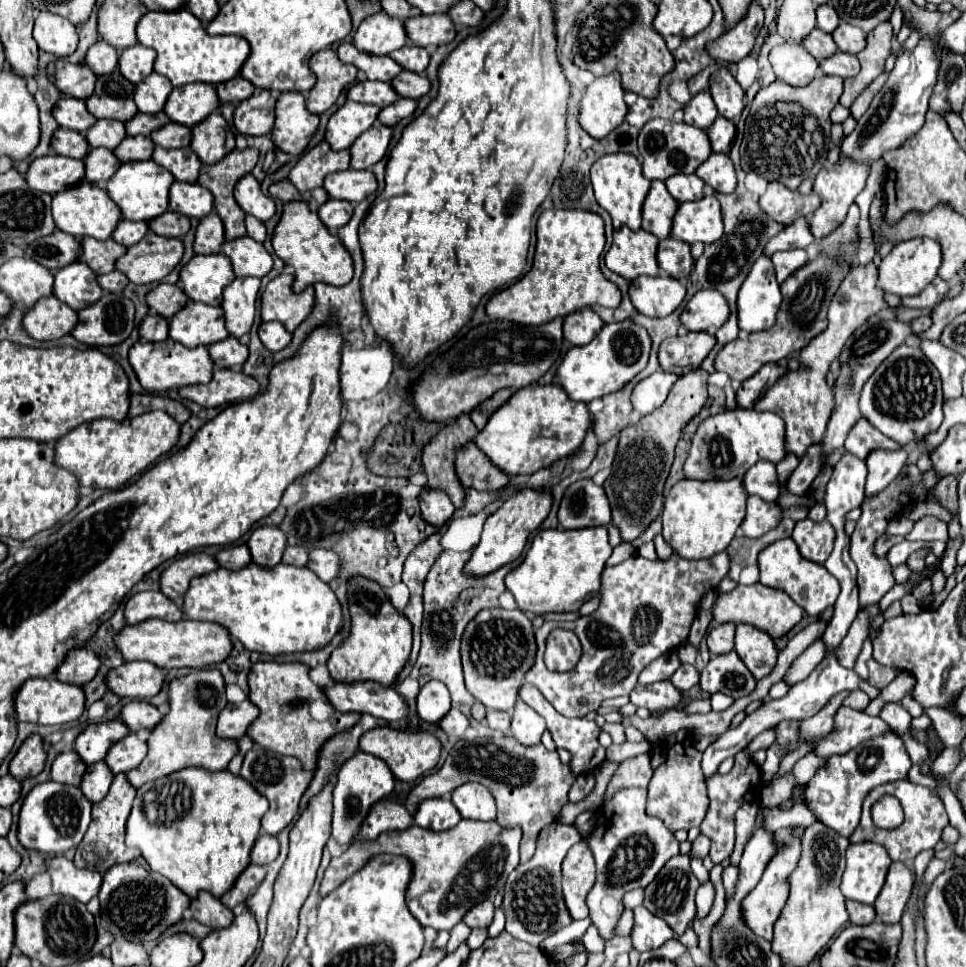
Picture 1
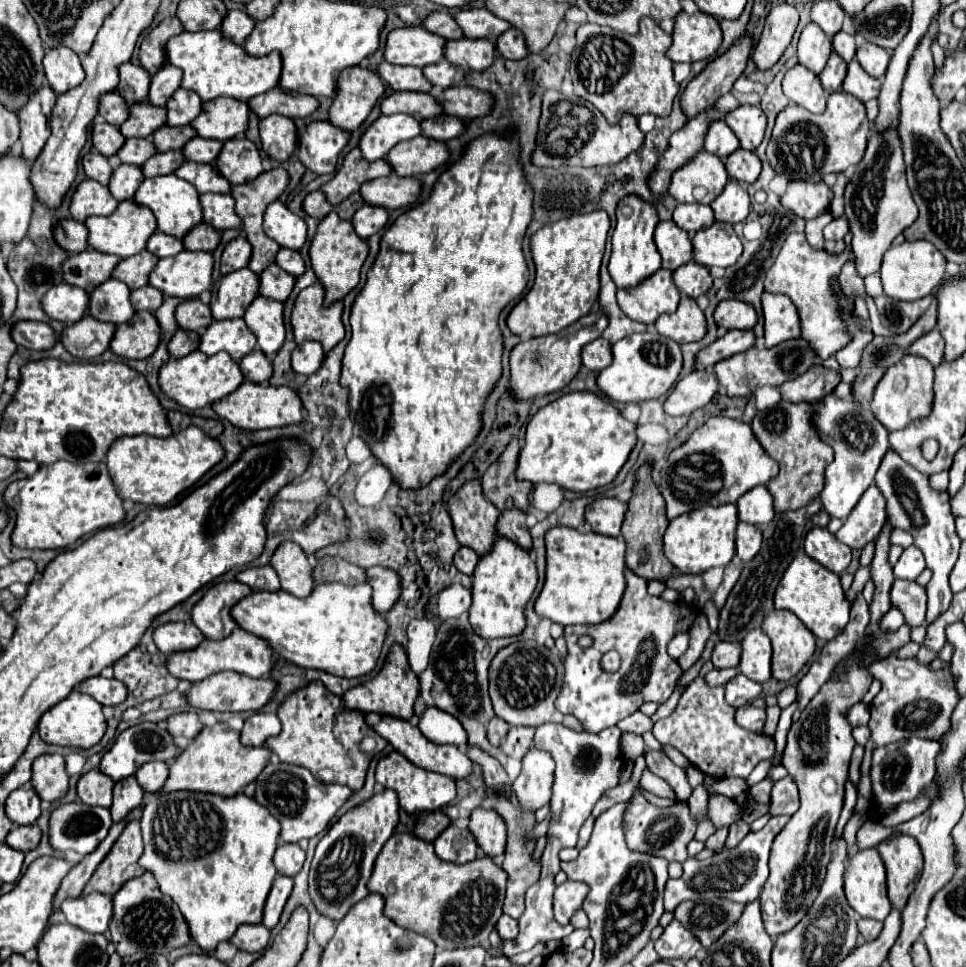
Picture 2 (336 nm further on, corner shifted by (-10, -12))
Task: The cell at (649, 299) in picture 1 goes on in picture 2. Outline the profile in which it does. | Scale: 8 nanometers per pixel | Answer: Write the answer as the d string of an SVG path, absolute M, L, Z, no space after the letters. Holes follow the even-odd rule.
M682 297L676 313L666 313L656 319L656 329L660 335L674 339L676 343L698 341L706 333L706 319L698 303L690 297Z

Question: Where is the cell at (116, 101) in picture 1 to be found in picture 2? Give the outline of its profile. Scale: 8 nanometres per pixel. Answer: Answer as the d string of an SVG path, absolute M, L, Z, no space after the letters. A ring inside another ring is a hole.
M132 103L130 117L120 125L120 133L128 137L150 137L160 125L166 123L166 109L152 103Z

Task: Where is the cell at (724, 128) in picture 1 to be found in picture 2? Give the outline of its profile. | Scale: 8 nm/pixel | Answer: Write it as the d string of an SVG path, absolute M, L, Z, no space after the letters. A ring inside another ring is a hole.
M736 149L732 155L728 155L726 159L726 171L732 179L740 181L740 183L752 183L758 179L760 175L760 159L756 157L754 151L746 151L746 149Z

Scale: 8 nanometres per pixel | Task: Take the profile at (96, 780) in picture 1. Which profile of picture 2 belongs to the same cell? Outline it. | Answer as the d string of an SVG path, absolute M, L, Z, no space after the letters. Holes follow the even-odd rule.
M134 777L116 781L114 785L114 801L110 807L112 813L112 821L118 823L120 819L124 819L124 815L136 807L140 807L144 801L144 791L138 785L138 781Z

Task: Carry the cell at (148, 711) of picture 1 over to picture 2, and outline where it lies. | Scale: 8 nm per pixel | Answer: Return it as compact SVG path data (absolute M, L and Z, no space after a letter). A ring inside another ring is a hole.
M186 711L186 713L174 713L166 719L168 723L168 733L172 737L186 737L186 739L194 739L200 729L202 729L202 723L198 721L196 713L194 711Z

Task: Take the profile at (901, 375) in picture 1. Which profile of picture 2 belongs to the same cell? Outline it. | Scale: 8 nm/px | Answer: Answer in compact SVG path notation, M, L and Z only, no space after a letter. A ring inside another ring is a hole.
M904 355L904 359L892 365L886 371L884 379L876 385L872 413L892 433L904 429L912 421L926 419L932 413L932 403L934 403L934 367L926 359Z

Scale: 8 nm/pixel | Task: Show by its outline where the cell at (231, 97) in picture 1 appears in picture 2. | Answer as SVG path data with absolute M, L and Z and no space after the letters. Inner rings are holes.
M278 87L266 91L264 95L256 95L248 101L250 109L258 115L258 117L268 117L272 113L278 115L286 115L286 117L308 117L316 111L318 101L314 97L304 97L304 95L296 95L296 93L286 93L280 91Z

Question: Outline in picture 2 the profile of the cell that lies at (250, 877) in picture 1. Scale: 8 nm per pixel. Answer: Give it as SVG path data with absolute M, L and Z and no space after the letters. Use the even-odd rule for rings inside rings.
M276 875L274 879L274 885L270 889L270 895L266 899L266 905L264 905L264 917L262 917L262 925L266 925L268 929L272 929L278 919L280 919L280 913L282 913L282 907L292 891L292 877L284 877L284 875Z

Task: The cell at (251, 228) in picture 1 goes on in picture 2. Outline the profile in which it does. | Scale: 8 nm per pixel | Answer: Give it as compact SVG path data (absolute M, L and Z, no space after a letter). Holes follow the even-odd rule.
M280 247L280 251L276 253L276 265L282 267L284 271L292 273L294 277L298 277L298 275L304 273L304 261L302 261L300 253L294 251L294 249Z

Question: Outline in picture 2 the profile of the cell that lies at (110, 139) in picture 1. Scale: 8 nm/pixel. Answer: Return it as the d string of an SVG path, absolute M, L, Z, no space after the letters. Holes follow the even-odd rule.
M126 139L126 143L120 147L120 151L116 155L120 157L122 163L142 167L154 153L156 153L156 149L150 139Z

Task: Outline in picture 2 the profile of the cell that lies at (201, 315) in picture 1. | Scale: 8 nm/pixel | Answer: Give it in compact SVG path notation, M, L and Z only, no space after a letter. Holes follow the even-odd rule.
M242 319L214 321L200 337L200 351L206 355L216 355L226 351L234 361L240 361L256 347L256 337L244 327Z

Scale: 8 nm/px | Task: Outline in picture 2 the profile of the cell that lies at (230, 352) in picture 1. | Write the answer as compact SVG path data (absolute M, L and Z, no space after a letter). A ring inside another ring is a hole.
M254 349L240 361L240 371L246 381L266 383L272 375L272 363L260 349Z

